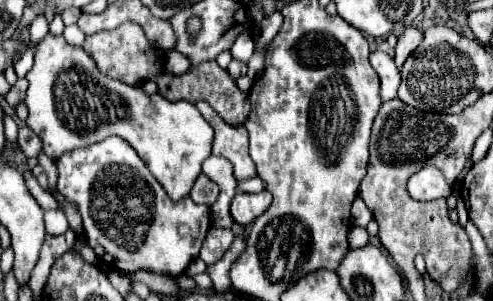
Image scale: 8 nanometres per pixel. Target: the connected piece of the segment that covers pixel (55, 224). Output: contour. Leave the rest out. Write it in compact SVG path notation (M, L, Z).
M49 210L45 212L45 226L47 226L47 234L55 234L55 236L63 236L69 230L67 218L61 210Z

